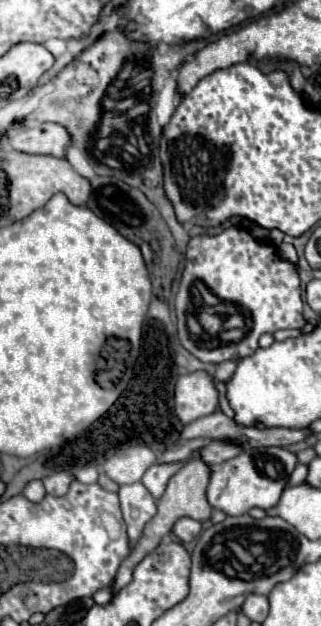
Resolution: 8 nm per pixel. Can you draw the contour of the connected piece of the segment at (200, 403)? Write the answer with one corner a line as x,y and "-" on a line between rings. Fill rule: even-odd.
197,370
185,374
175,386
175,414
181,422
189,424
197,418
209,416
219,406
219,392
209,372

